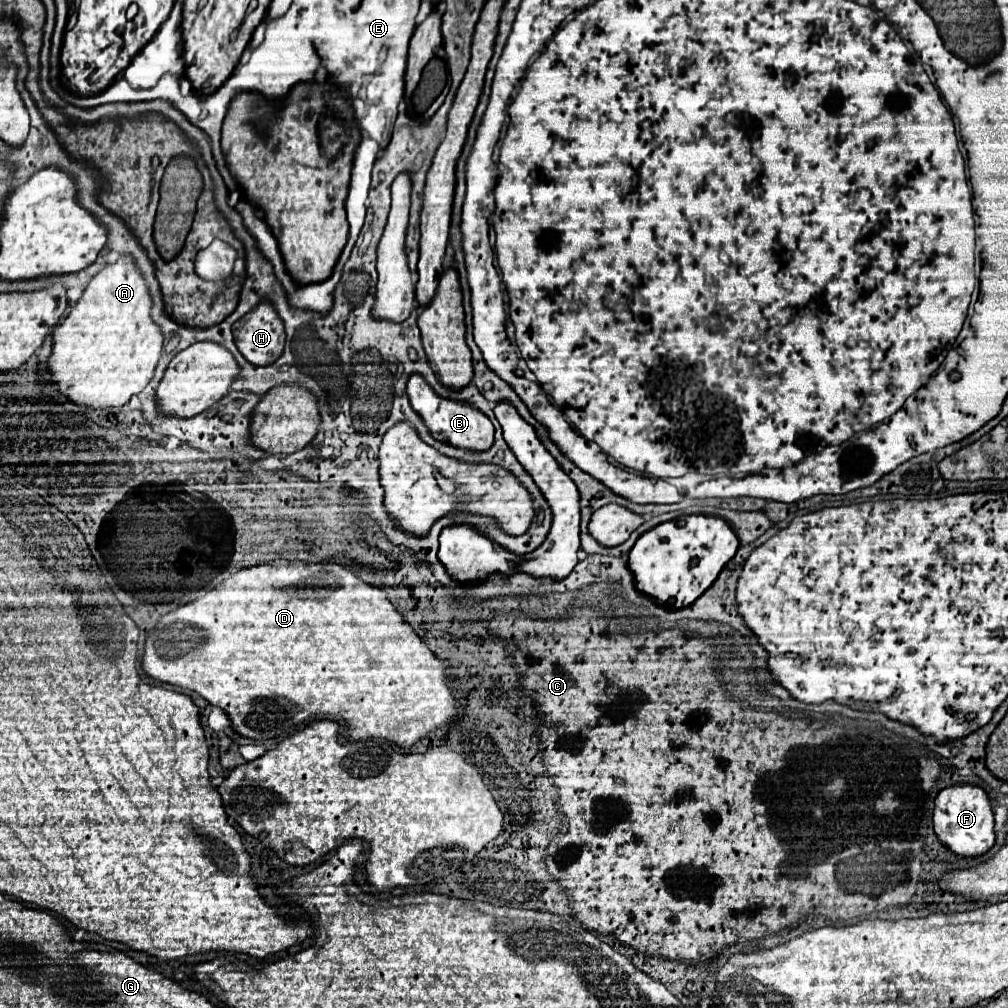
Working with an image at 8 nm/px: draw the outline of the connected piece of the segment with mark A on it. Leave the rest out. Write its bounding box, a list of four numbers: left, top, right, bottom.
[48,254,164,408]

